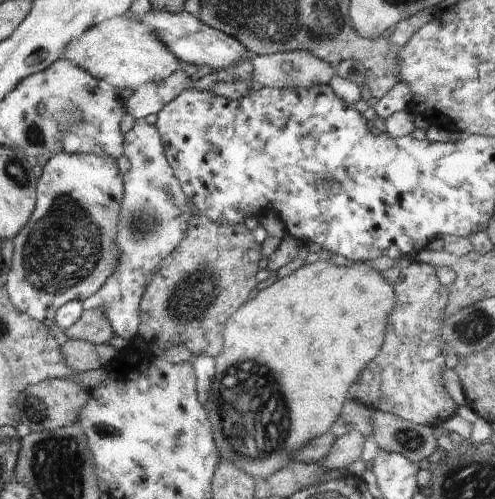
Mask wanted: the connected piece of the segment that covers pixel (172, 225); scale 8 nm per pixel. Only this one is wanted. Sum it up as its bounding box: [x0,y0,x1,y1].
[82,119,192,343]

